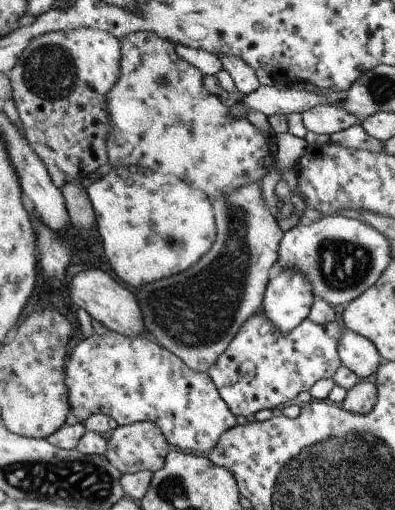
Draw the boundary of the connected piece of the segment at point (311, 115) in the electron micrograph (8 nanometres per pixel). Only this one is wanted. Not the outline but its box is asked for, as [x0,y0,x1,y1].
[302,105,360,134]

